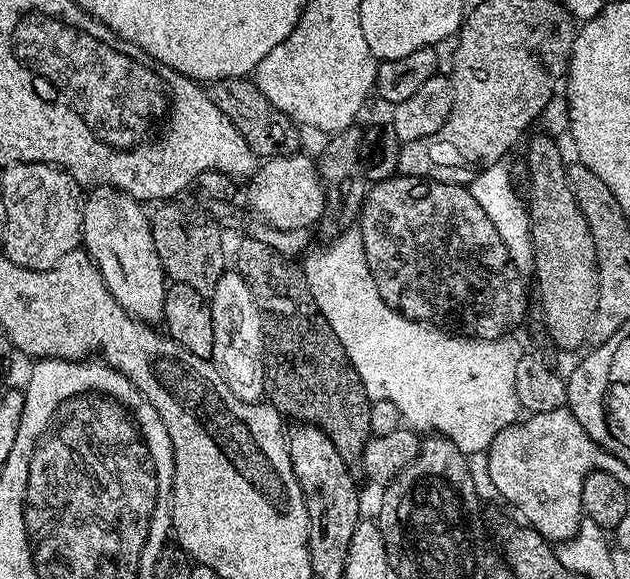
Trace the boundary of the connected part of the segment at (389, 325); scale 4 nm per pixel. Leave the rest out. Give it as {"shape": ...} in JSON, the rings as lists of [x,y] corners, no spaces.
{"shape":[[[349,226],[325,243],[328,243],[325,247],[310,252],[302,259],[306,285],[316,304],[328,303],[326,318],[334,334],[341,337],[360,335],[358,370],[369,400],[394,401],[400,410],[401,420],[409,428],[420,433],[445,435],[454,441],[454,445],[458,445],[463,455],[487,452],[494,437],[502,429],[517,422],[522,411],[514,379],[517,376],[518,361],[528,353],[526,349],[530,343],[530,333],[527,326],[515,327],[498,339],[477,339],[463,334],[447,335],[439,326],[421,323],[419,319],[408,319],[390,309],[386,301],[382,301],[378,285],[374,285],[374,277],[368,268],[359,226]]]}

